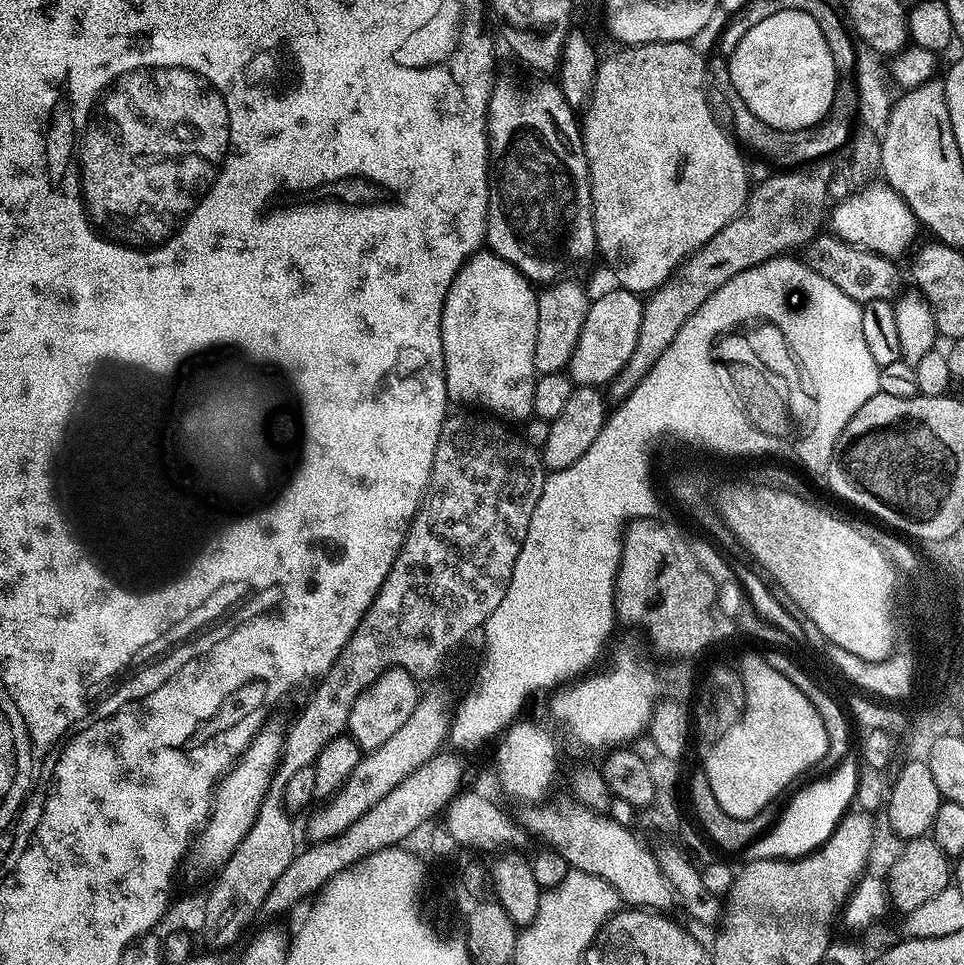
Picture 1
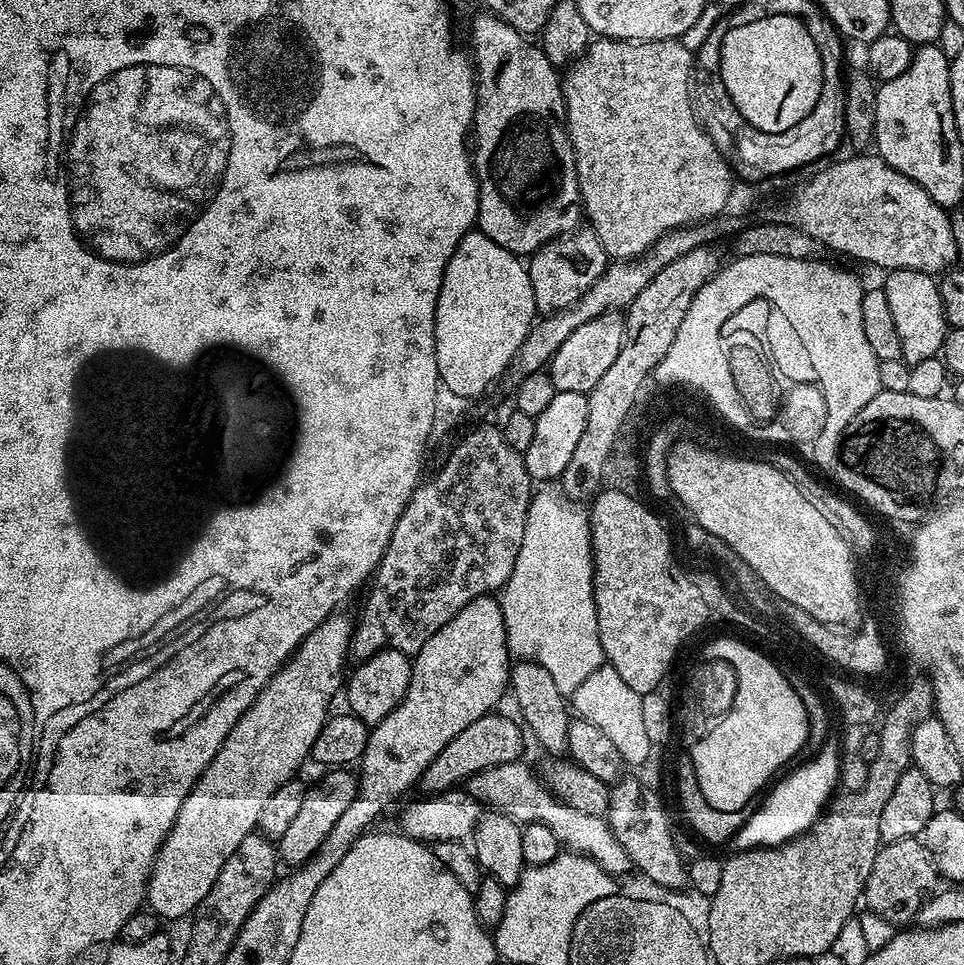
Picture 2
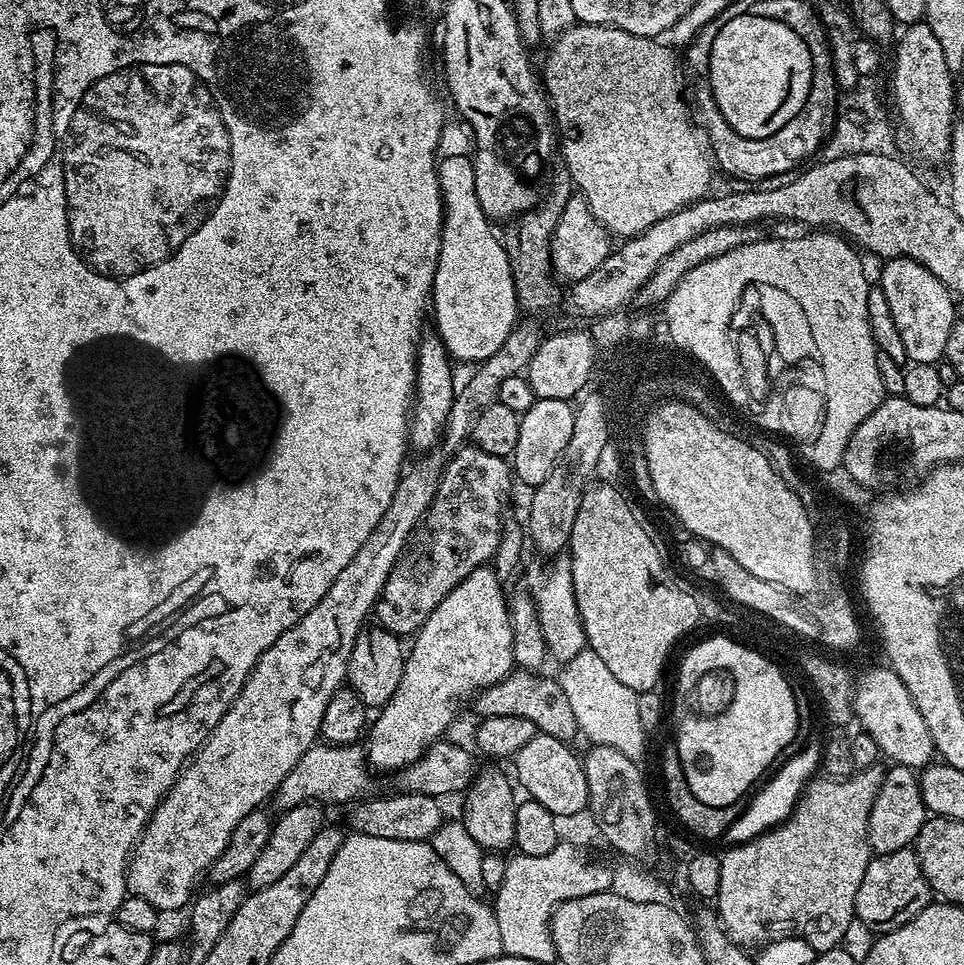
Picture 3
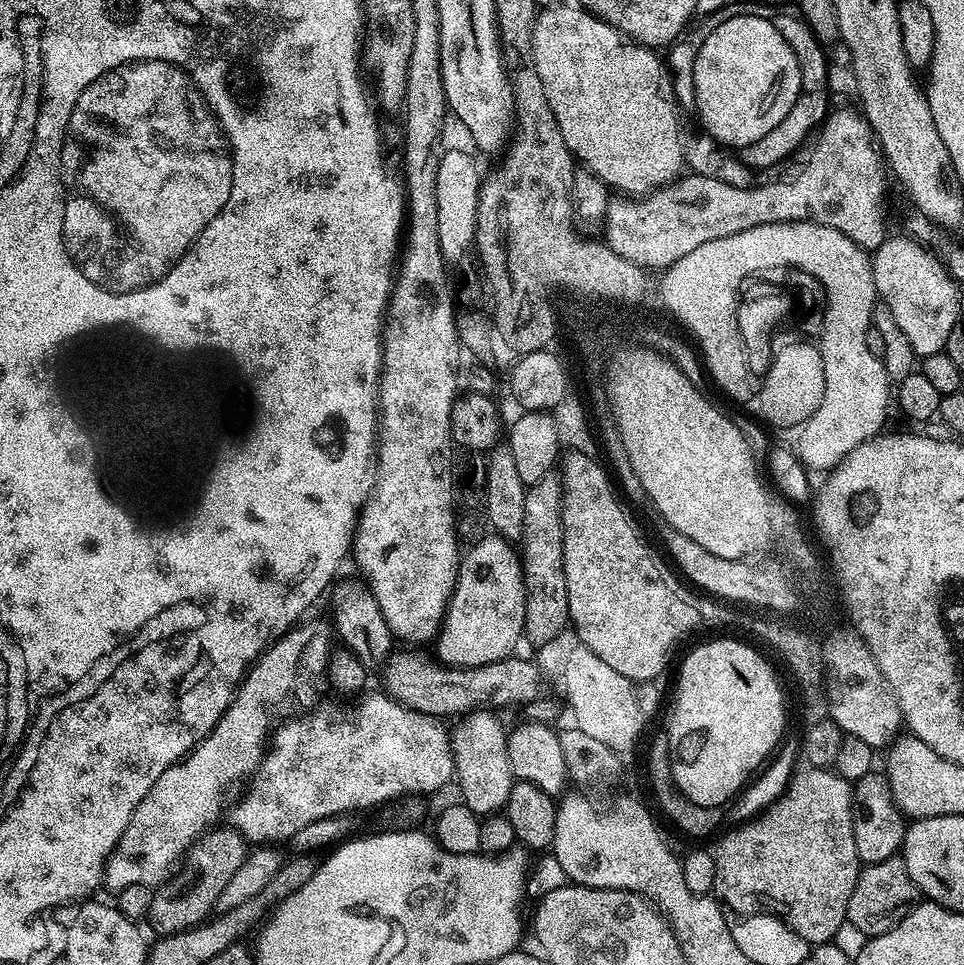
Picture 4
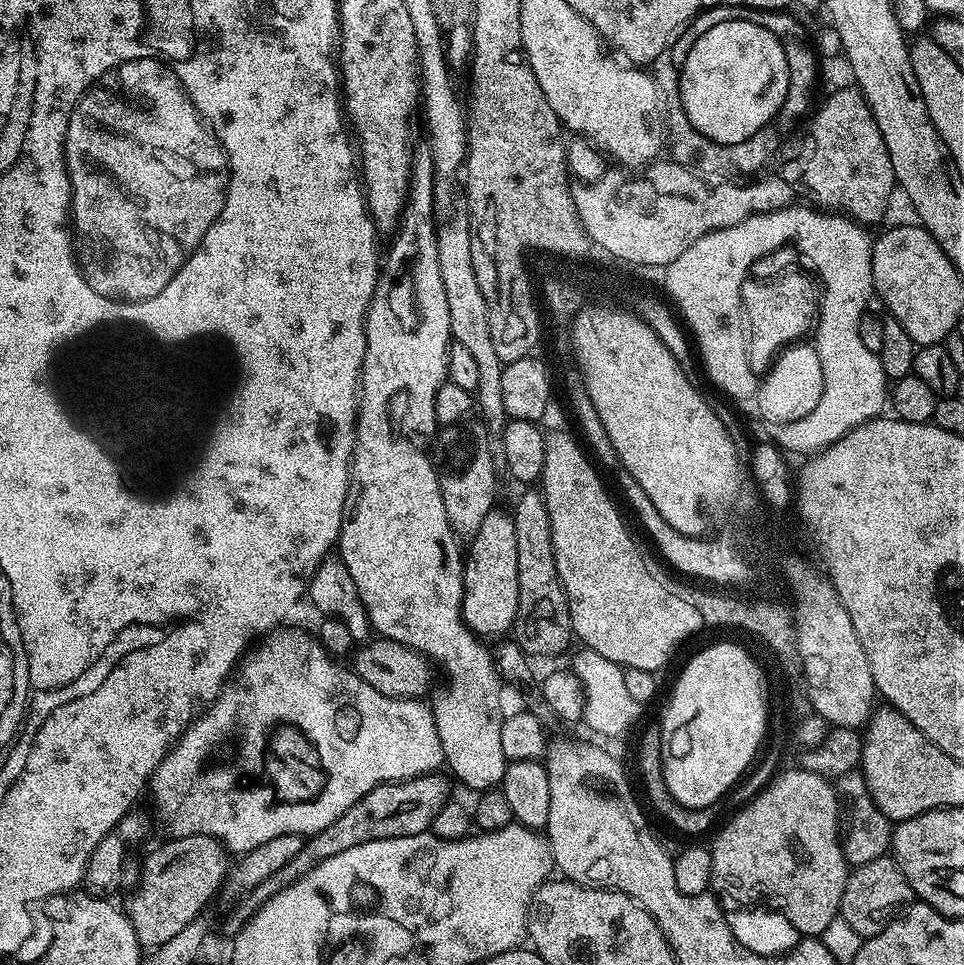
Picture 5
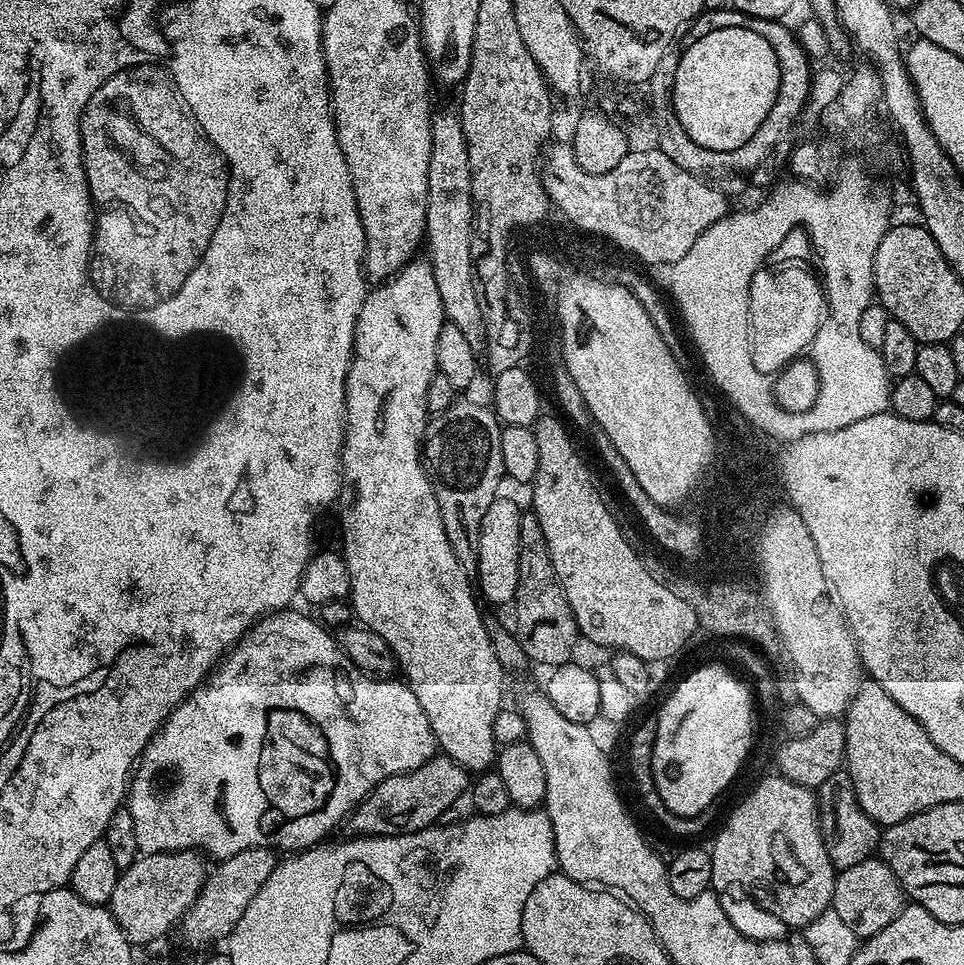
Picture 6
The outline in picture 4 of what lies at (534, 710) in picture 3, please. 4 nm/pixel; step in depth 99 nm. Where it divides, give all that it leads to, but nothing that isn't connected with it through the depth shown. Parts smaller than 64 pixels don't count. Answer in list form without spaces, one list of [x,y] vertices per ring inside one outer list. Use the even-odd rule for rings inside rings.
[[[399,652],[389,656],[382,668],[387,695],[427,716],[463,718],[470,712],[500,710],[496,708],[508,708],[511,704],[532,706],[544,692],[544,676],[539,666],[532,660],[523,660],[520,654],[477,668],[453,668],[431,664],[416,652]]]

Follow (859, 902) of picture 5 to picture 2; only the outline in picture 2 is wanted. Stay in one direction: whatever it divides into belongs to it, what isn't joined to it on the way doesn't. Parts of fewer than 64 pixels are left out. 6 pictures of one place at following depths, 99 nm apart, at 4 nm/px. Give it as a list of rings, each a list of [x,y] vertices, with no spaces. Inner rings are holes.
[[[911,836],[910,838],[902,838],[902,842],[890,842],[889,844],[884,844],[881,847],[880,853],[874,858],[874,867],[870,869],[870,878],[866,878],[866,886],[864,887],[864,895],[862,897],[862,904],[867,911],[873,912],[876,915],[880,915],[886,920],[886,922],[895,926],[908,926],[917,919],[920,908],[923,906],[924,902],[928,900],[930,893],[937,887],[936,880],[938,881],[938,873],[936,871],[936,864],[932,860],[932,856],[926,850],[923,839]]]

